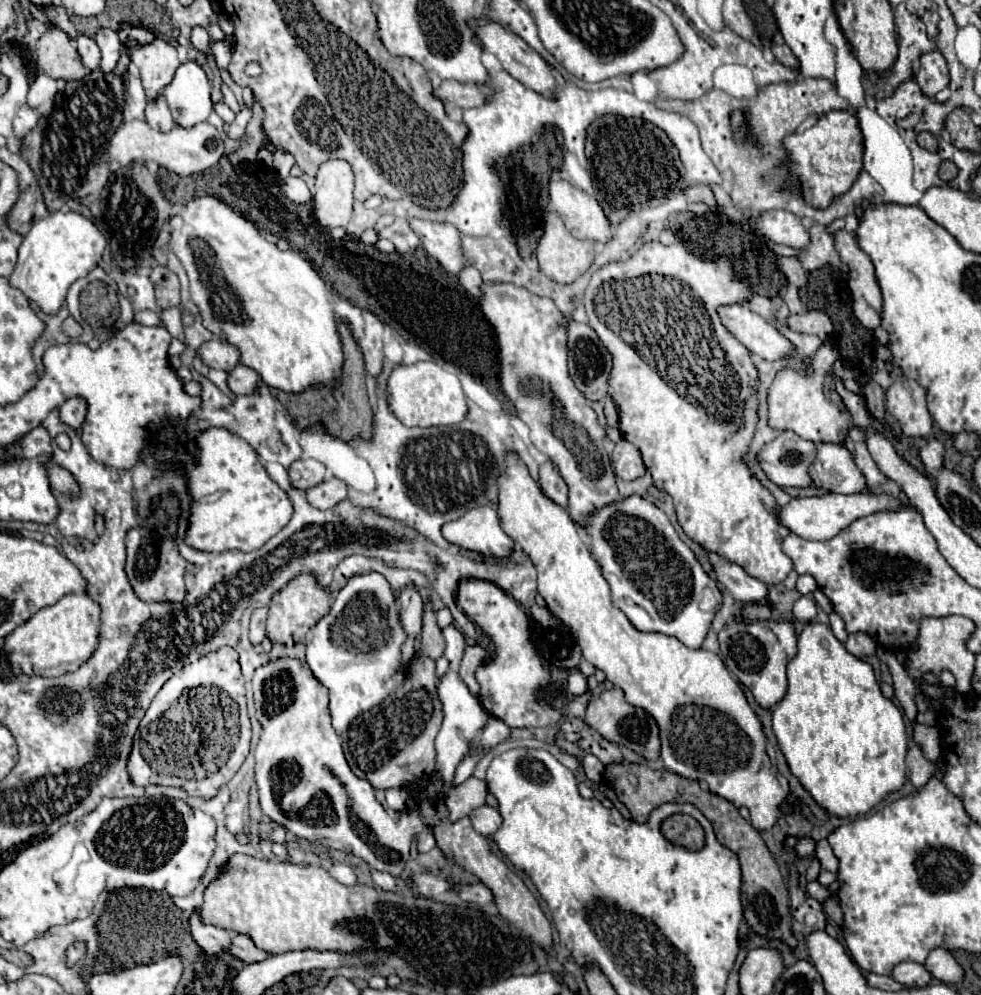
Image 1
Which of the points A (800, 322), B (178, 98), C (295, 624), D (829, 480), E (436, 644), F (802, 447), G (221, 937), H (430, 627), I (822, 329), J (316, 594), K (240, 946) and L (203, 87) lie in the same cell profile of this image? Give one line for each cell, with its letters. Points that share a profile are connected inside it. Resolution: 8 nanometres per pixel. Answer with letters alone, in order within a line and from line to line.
A I
B L
C J
D
E H
F
G
K

